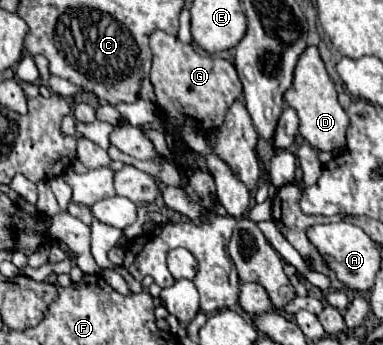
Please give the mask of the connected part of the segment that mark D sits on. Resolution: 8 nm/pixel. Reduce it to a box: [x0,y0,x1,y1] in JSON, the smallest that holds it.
[284,46,350,152]

